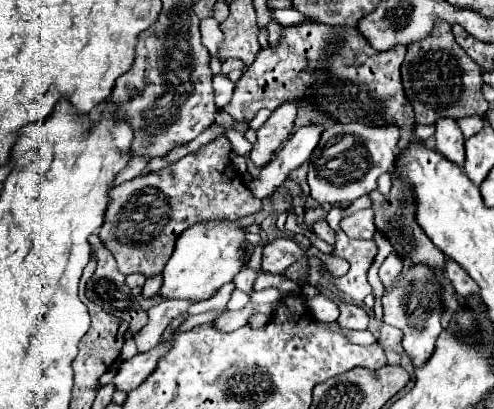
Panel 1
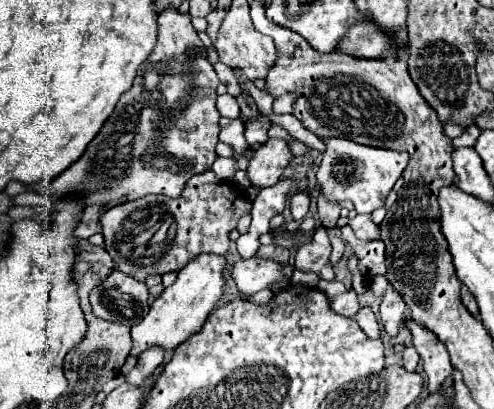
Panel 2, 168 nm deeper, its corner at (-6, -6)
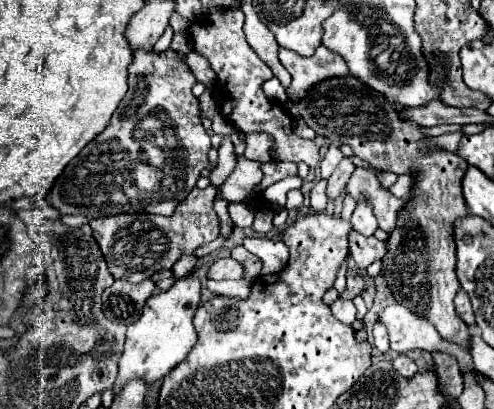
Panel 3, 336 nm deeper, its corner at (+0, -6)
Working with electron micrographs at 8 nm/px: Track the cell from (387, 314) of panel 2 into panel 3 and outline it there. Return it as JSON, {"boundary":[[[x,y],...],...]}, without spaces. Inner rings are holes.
{"boundary":[[[381,320],[373,326],[373,346],[383,354],[389,350],[389,332]]]}

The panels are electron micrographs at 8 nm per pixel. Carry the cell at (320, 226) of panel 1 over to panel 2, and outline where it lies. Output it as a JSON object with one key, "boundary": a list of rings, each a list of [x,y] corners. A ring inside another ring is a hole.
{"boundary":[[[319,196],[317,204],[319,204],[319,218],[321,218],[321,224],[327,226],[329,232],[333,232],[337,220],[339,220],[339,212],[341,212],[339,202],[329,200],[329,198],[325,198],[325,196]]]}

